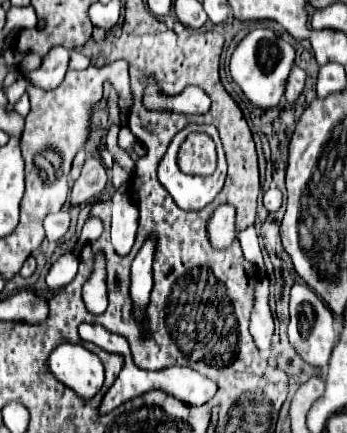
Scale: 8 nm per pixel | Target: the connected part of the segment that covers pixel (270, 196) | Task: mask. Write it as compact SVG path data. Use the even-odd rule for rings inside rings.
M268 188L264 194L264 206L268 212L276 212L282 204L282 192L278 188Z

